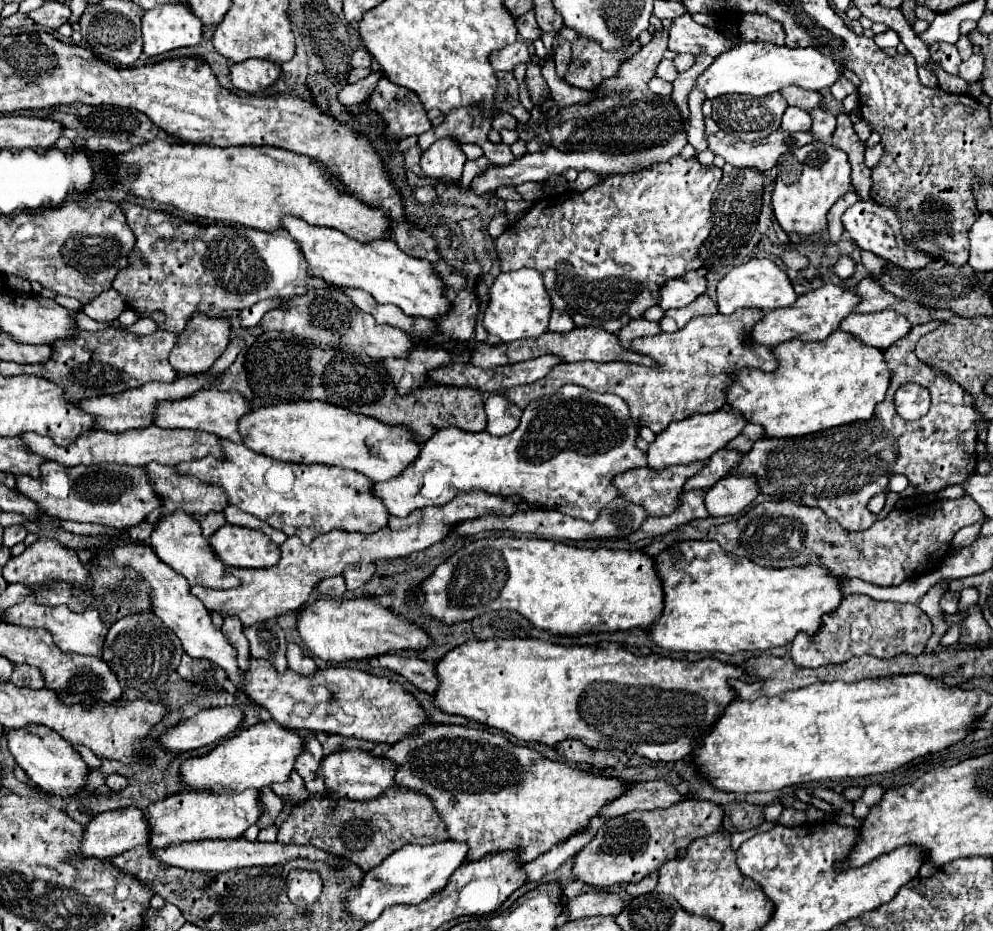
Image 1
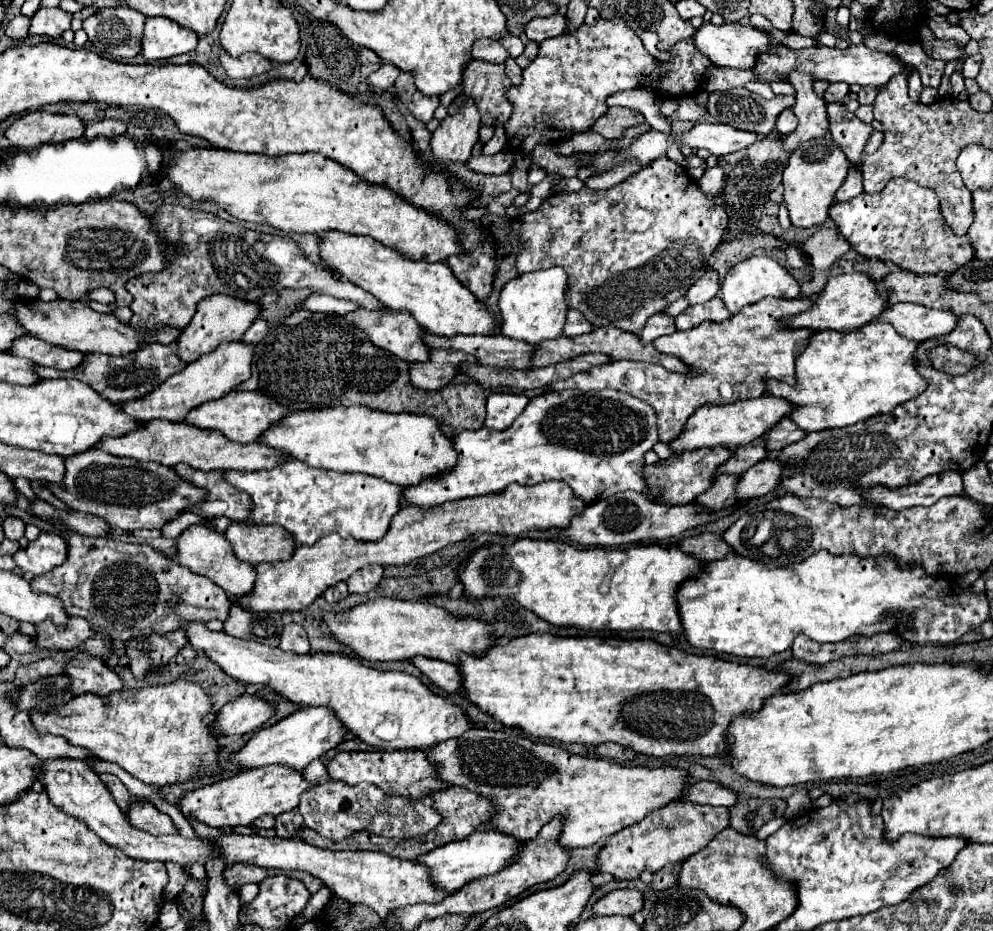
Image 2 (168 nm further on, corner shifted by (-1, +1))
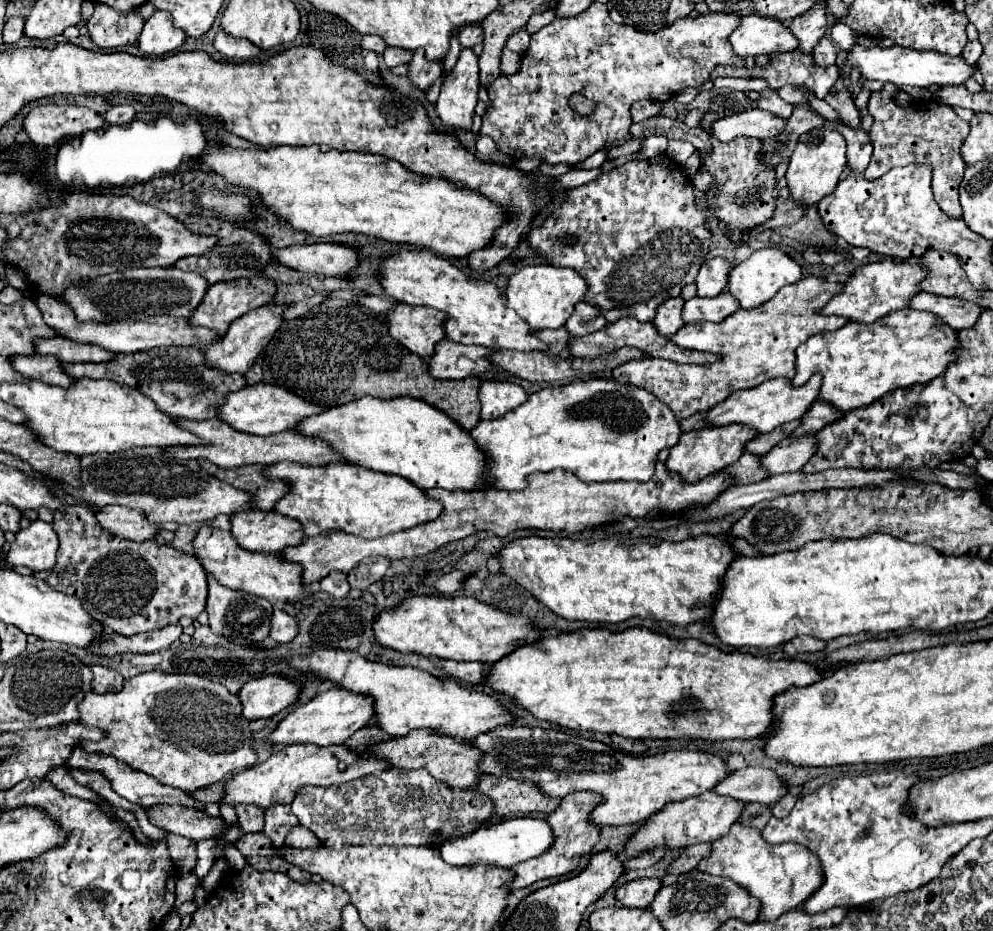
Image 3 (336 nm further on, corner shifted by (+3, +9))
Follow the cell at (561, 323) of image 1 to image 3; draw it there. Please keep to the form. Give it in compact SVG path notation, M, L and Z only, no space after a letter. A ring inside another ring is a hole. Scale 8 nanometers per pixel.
M579 302L575 306L575 312L571 314L571 318L567 320L565 328L573 336L587 336L591 332L597 332L605 324L607 324L607 320L603 318L603 312L599 312L599 308L593 308L591 304L585 304L585 302Z

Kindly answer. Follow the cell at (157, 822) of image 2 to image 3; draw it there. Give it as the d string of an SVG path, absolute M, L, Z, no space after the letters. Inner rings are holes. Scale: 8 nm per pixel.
M167 804L151 806L147 816L151 824L163 828L165 832L179 834L195 842L207 840L211 836L221 838L225 828L229 828L229 824L221 816L213 818L205 810L179 806L179 804L177 806L167 806Z

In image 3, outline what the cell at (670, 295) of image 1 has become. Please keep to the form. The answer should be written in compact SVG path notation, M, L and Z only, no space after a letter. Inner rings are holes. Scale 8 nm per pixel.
M725 258L707 260L697 274L697 296L713 298L727 288L731 264Z

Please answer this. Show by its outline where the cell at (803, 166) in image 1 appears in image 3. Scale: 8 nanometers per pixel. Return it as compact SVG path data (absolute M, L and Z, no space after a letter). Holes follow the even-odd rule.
M815 128L807 134L803 134L791 154L789 168L787 168L787 186L791 190L791 198L797 204L817 204L823 196L831 194L837 188L837 182L845 170L847 158L845 158L845 140L839 130L835 128Z

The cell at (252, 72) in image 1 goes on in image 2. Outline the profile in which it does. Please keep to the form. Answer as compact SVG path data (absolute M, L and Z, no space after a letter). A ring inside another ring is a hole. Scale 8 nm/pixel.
M223 52L221 66L229 74L229 78L253 78L253 76L261 76L261 74L269 72L271 60L267 60L265 56L259 56L255 52L237 56L237 58L231 58L227 52Z

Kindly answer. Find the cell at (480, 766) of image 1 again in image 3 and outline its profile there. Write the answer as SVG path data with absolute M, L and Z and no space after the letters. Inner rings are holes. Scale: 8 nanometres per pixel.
M499 726L493 732L481 734L473 740L473 744L485 752L481 760L481 770L485 774L495 776L507 776L515 780L533 780L537 782L545 794L553 798L563 798L575 790L589 790L599 792L605 802L601 802L595 812L591 812L591 822L599 826L619 826L619 824L637 824L645 822L653 812L663 810L669 802L679 802L691 796L699 796L707 790L713 790L723 776L729 776L731 770L727 768L727 762L721 756L697 752L697 750L671 750L657 756L633 756L625 754L621 750L613 750L607 744L601 744L597 740L587 740L579 734L561 732L555 728L523 728L523 726Z

